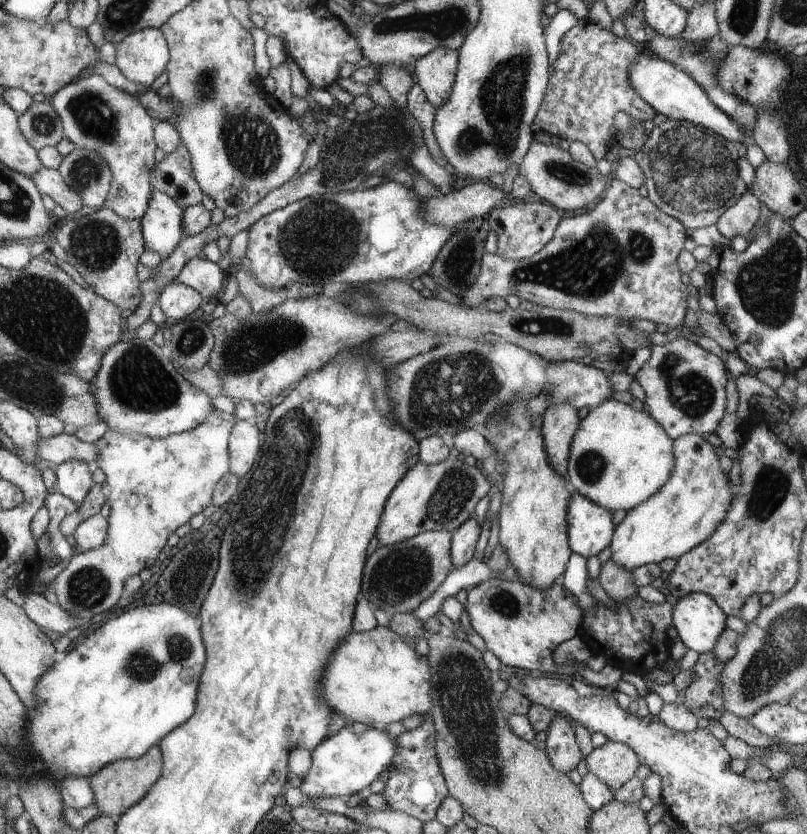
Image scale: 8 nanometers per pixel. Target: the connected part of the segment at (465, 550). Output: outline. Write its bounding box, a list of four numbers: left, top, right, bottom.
[451,518,481,568]

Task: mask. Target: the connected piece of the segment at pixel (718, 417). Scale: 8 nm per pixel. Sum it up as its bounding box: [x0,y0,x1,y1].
[634,337,730,441]

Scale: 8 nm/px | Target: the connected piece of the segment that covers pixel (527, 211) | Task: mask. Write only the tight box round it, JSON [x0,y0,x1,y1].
[489,200,562,261]

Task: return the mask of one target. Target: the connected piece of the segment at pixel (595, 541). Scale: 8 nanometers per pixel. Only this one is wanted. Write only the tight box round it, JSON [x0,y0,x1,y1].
[567,492,615,559]

